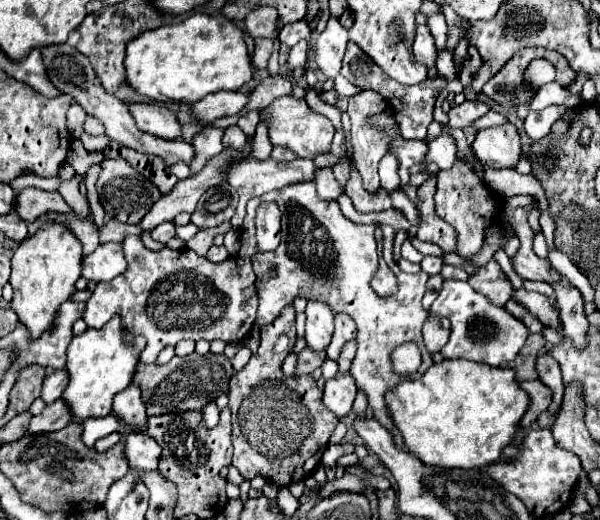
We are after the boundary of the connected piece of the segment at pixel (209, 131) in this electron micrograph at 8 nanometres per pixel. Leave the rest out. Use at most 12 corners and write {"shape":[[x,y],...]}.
{"shape":[[206,126],[194,136],[192,174],[224,150],[224,130]]}

